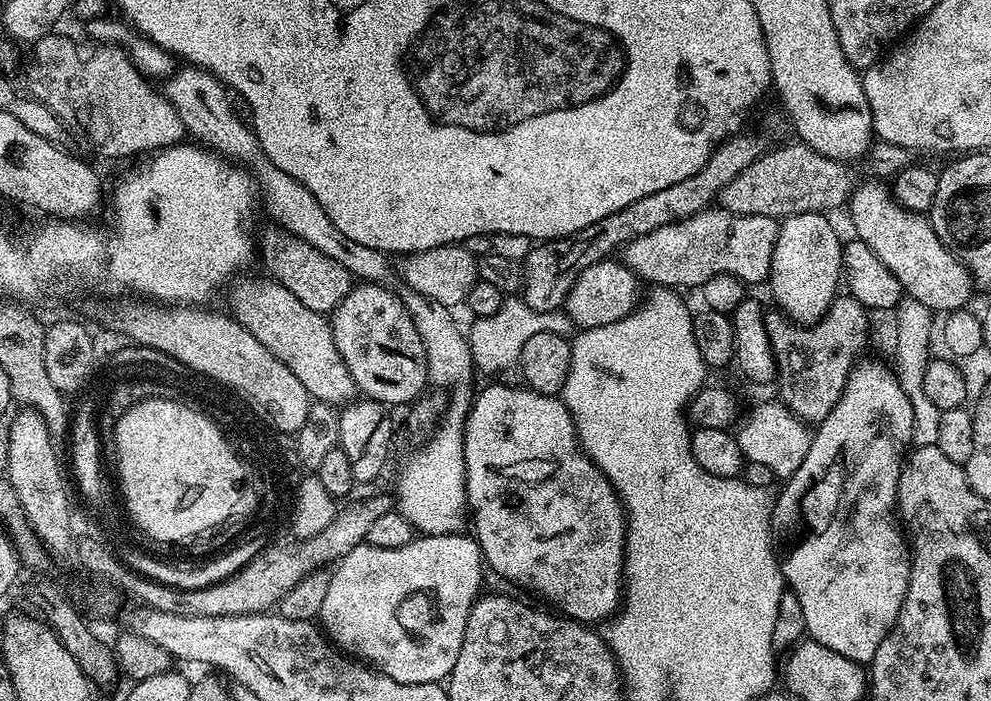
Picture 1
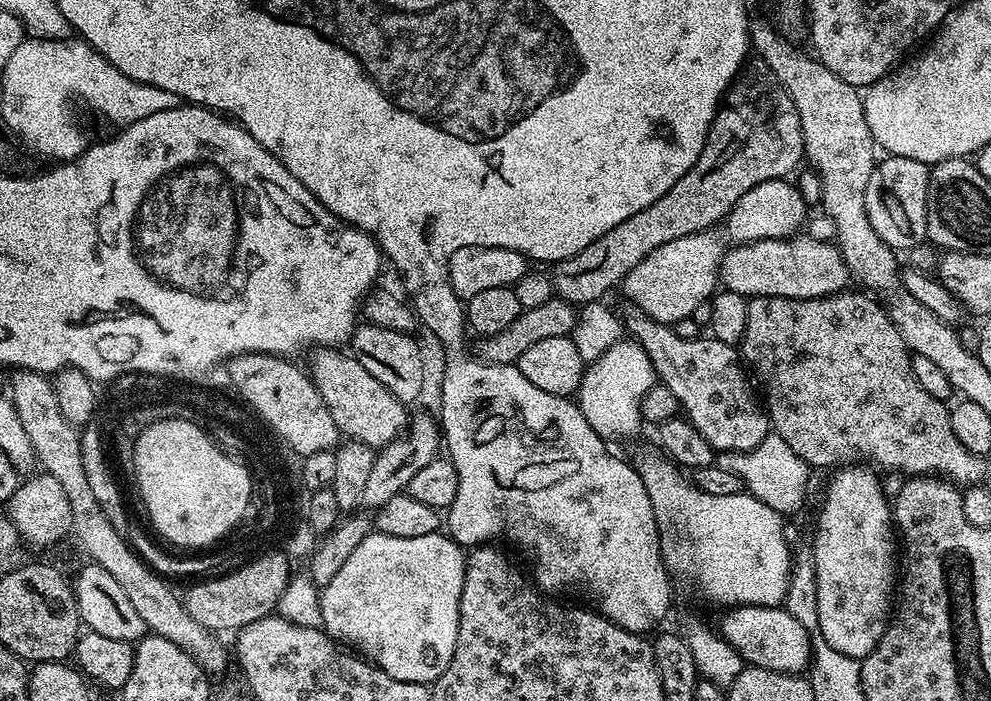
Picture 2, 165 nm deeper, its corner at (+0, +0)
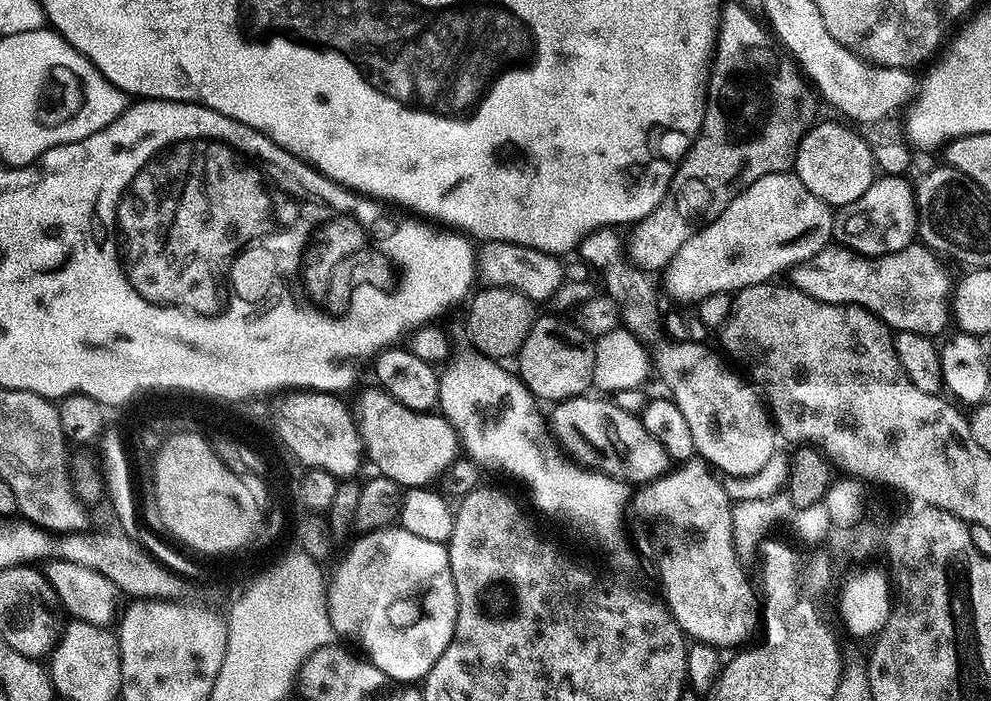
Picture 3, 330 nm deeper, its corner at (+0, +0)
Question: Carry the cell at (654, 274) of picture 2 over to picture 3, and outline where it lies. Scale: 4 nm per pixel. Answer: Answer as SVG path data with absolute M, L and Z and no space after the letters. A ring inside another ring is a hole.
M789 170L779 172L778 174L766 174L762 178L758 178L758 182L754 182L746 190L742 190L730 202L730 206L726 206L726 210L722 210L722 214L718 214L718 218L714 218L714 222L710 222L701 232L695 232L691 238L682 246L682 250L678 250L678 254L674 254L674 258L668 264L668 267L663 269L662 277L668 286L668 292L676 300L692 300L691 302L699 302L702 298L714 294L715 292L727 292L735 294L740 289L750 287L752 284L766 284L777 279L779 272L787 273L789 270L796 267L797 264L807 264L813 257L827 247L831 241L833 222L835 220L834 212L822 200L816 198L806 186L802 184L800 179L796 177L795 171Z

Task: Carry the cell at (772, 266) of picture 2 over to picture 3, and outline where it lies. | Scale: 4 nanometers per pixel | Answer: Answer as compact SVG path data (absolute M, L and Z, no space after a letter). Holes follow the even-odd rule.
M920 242L908 244L902 250L893 252L890 256L881 256L878 259L861 258L842 246L827 246L821 249L821 251L817 253L812 260L808 261L807 264L797 264L795 268L791 269L790 280L795 288L802 290L806 294L810 294L810 298L814 298L818 302L826 302L827 304L847 304L849 306L864 308L867 312L878 314L880 319L888 325L889 329L895 330L896 332L917 332L923 336L936 338L939 337L939 332L942 331L947 324L948 326L950 324L950 301L953 297L954 289L953 278L951 280L951 278L948 277L947 270L944 269L940 263L942 263L941 257L933 252L931 248L924 247L923 243Z

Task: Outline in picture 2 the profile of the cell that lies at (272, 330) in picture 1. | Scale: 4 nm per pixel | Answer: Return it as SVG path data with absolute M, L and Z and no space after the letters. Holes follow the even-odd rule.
M316 348L311 356L310 375L314 386L318 394L322 394L330 418L334 418L338 430L349 441L357 440L379 450L404 431L410 419L409 413L404 413L405 401L392 396L390 390L386 390L386 386L382 386L382 382L378 382L378 378L374 378L374 374L370 374L355 356L336 348Z

